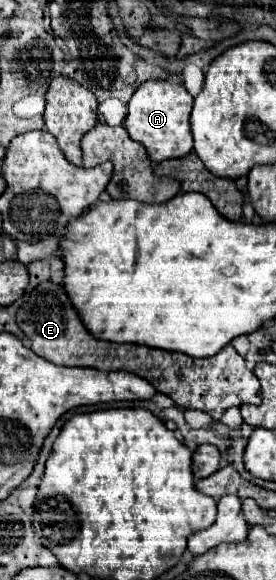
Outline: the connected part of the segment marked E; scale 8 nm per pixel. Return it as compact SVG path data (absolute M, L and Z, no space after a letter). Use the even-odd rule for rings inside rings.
M52 280L38 284L30 292L28 300L20 306L16 314L16 322L26 338L32 342L32 350L58 366L90 366L106 372L126 370L138 374L154 384L158 392L170 396L176 406L208 412L214 420L220 420L230 406L260 404L260 382L254 372L246 368L246 360L230 344L210 358L192 358L182 352L98 340L86 330L64 286L54 284Z

